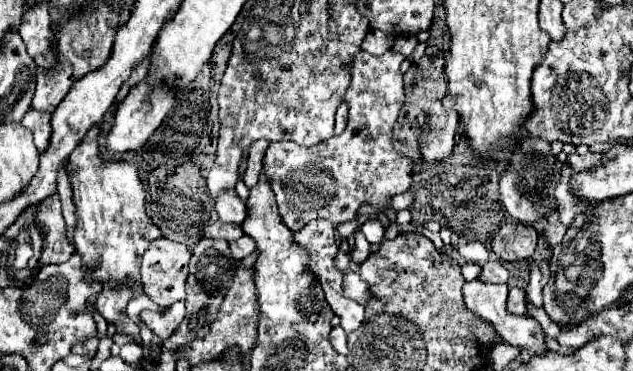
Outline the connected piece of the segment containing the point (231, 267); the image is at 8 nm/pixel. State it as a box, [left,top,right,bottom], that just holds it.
[163,239,237,349]

